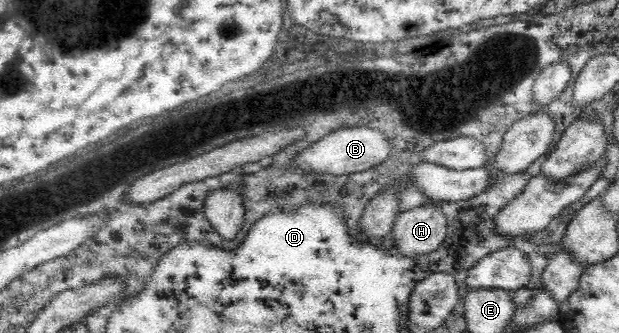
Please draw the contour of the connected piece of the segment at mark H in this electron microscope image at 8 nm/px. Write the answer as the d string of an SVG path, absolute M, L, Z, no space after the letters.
M435 205L415 207L397 214L390 238L409 259L437 250L445 238L445 215Z

